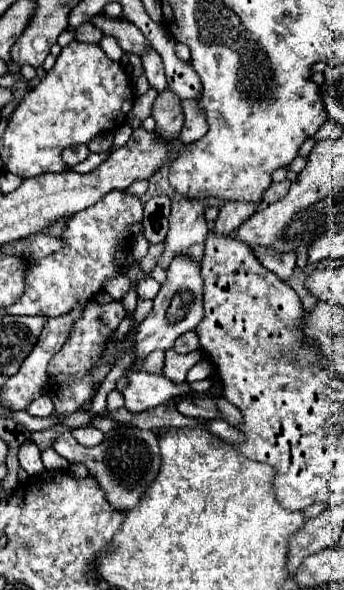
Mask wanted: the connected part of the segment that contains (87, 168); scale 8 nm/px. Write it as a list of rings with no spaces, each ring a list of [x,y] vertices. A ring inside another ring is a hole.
[[[100,152],[100,154],[90,154],[88,158],[86,158],[86,162],[80,162],[78,166],[74,166],[74,170],[76,172],[80,172],[80,174],[86,174],[86,172],[92,172],[94,168],[98,168],[102,162],[108,157],[109,152]]]

